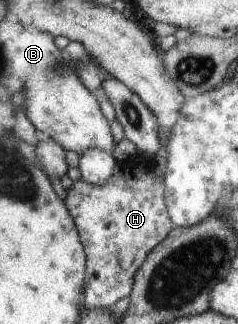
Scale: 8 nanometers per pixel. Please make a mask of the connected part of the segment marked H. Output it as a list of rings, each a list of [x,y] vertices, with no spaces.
[[[138,155],[122,162],[116,161],[113,173],[101,185],[91,185],[81,178],[63,191],[67,209],[74,218],[81,242],[85,246],[85,279],[82,281],[82,300],[86,308],[108,308],[115,301],[129,295],[137,271],[146,257],[175,227],[166,209],[163,174],[155,175],[139,167]]]

